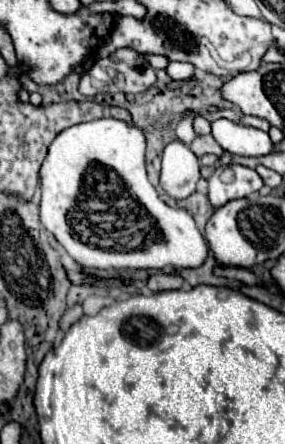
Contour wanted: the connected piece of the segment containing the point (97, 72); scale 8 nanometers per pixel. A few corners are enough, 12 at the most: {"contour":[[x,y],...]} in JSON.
{"contour":[[116,49],[80,75],[78,91],[142,93],[156,73],[134,49]]}

